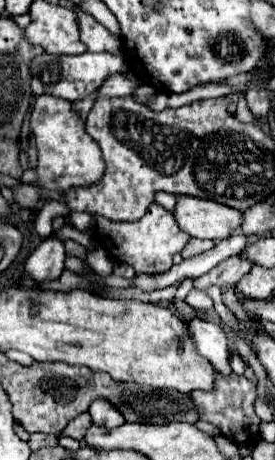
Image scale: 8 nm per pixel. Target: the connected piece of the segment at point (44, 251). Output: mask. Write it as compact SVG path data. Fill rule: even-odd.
M48 237L24 261L22 273L30 277L36 285L44 281L54 281L64 271L64 259L66 259L64 243L56 237Z

